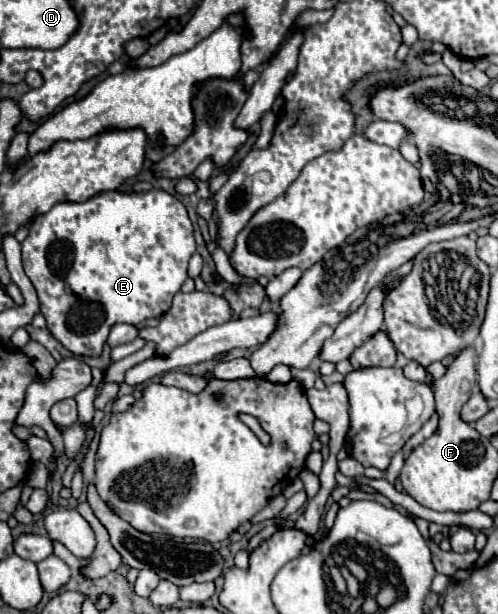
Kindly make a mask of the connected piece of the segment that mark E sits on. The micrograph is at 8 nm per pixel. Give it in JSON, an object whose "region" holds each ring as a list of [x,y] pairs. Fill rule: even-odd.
{"region":[[[156,188],[150,190],[150,192],[130,192],[130,194],[112,190],[112,192],[100,192],[86,202],[58,202],[46,214],[40,214],[34,220],[26,240],[22,242],[22,266],[24,266],[26,276],[30,278],[30,282],[36,288],[40,314],[46,318],[46,328],[50,330],[50,334],[66,350],[70,350],[76,356],[98,356],[102,352],[102,346],[104,346],[104,342],[108,338],[108,332],[114,324],[120,324],[120,322],[138,324],[138,322],[144,322],[148,318],[160,318],[170,308],[172,296],[180,290],[180,286],[184,284],[184,280],[188,276],[186,274],[188,260],[194,252],[196,252],[196,242],[194,242],[194,234],[192,234],[192,222],[190,222],[188,212],[186,212],[186,208],[180,200],[176,200],[174,196],[170,196],[164,190],[156,192]]]}

